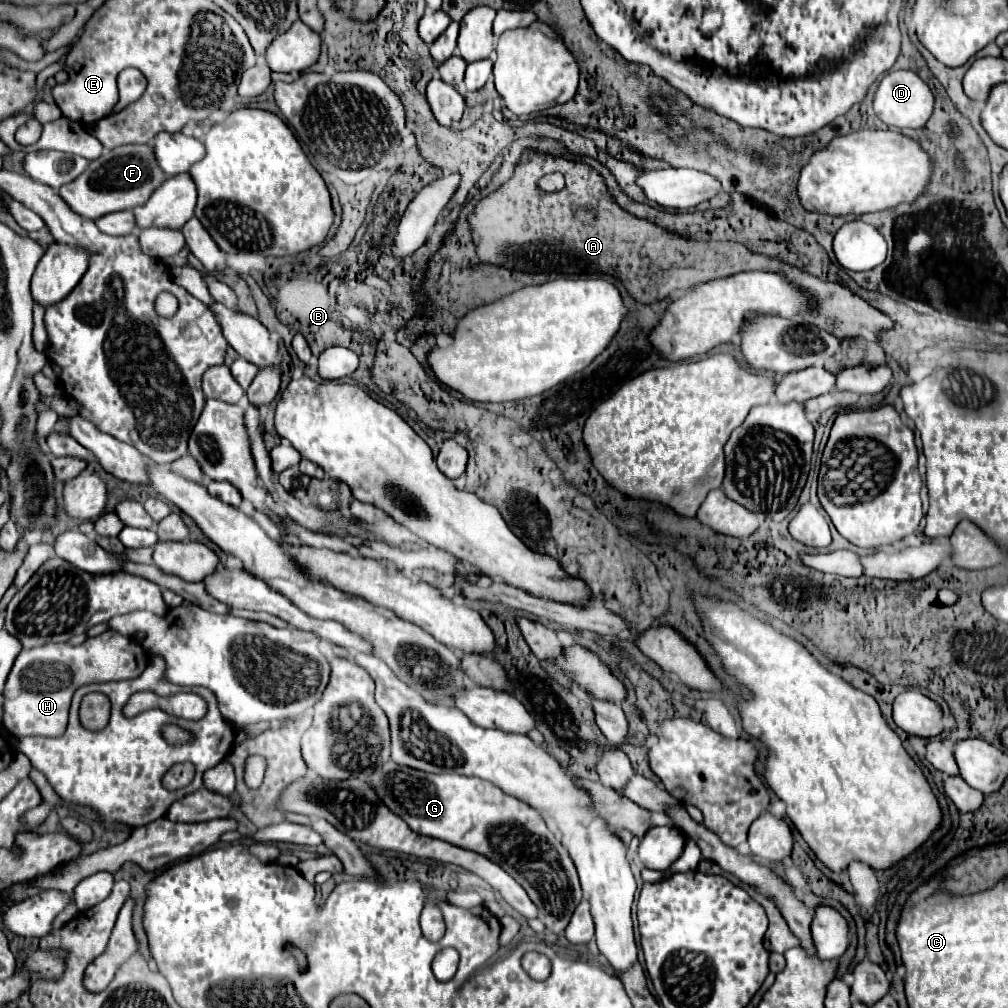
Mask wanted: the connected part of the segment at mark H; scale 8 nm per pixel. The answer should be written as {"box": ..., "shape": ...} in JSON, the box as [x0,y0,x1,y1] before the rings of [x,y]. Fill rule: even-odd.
{"box":[4,630,148,738],"shape":[[[112,630],[88,638],[80,646],[46,644],[40,648],[22,648],[4,688],[4,726],[10,734],[18,738],[62,736],[68,724],[72,694],[80,686],[92,682],[138,678],[146,666],[148,658],[144,654],[144,648],[132,638],[118,636],[118,632]]]}

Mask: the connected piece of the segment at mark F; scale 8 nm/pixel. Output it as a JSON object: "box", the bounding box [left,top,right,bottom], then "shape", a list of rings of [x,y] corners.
{"box":[58,144,166,220],"shape":[[[122,144],[112,150],[104,150],[98,160],[92,160],[82,176],[72,184],[64,184],[58,194],[66,204],[84,218],[98,220],[110,212],[132,210],[152,196],[152,192],[166,180],[166,174],[156,162],[154,150],[148,144]]]}

